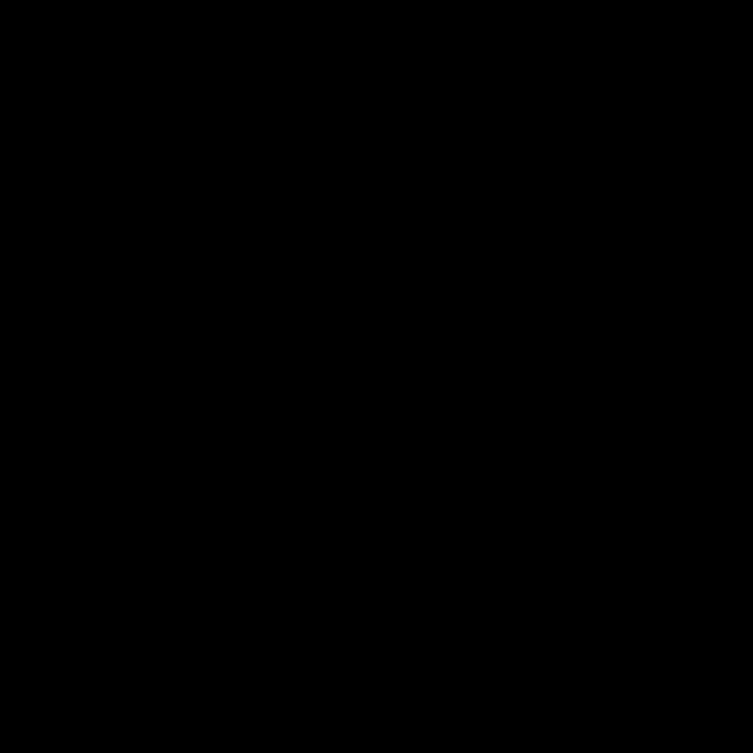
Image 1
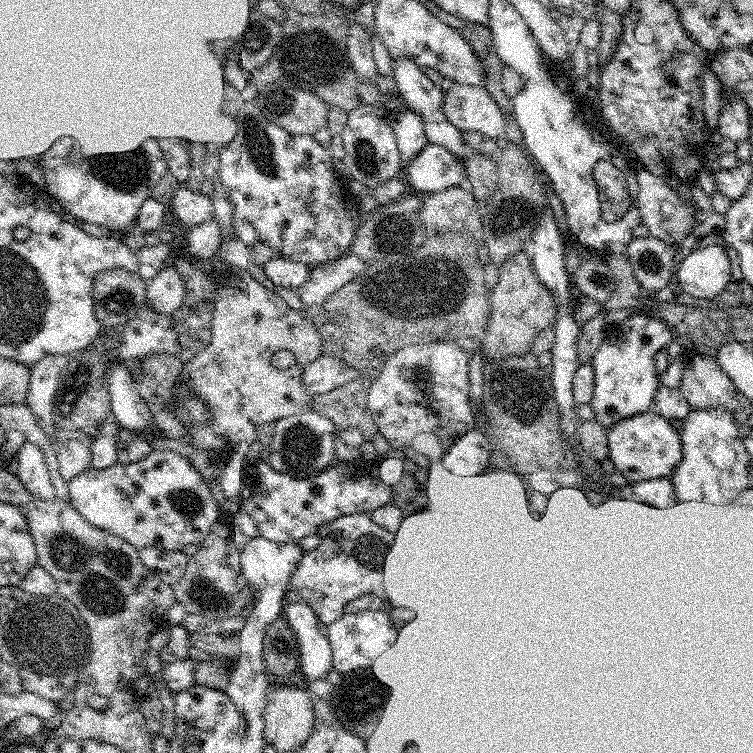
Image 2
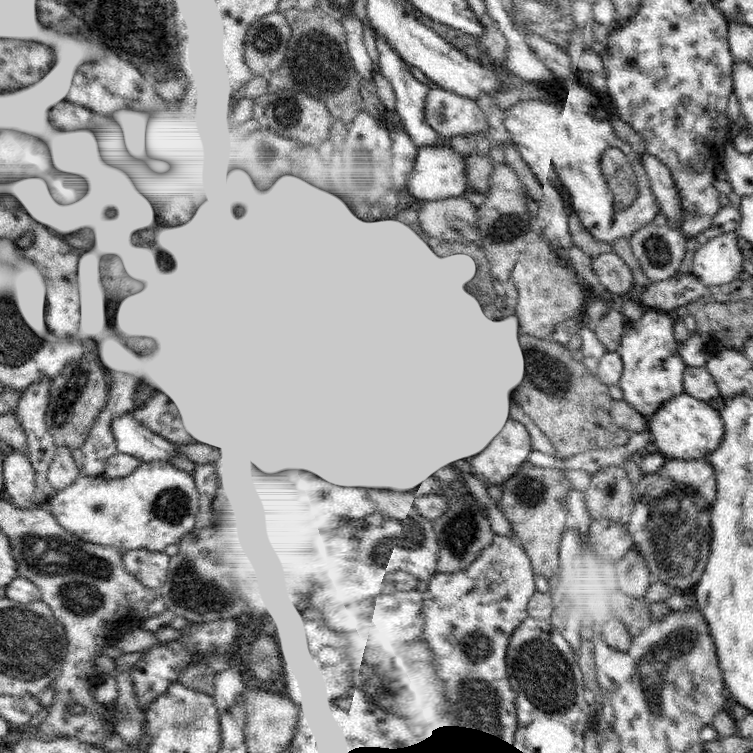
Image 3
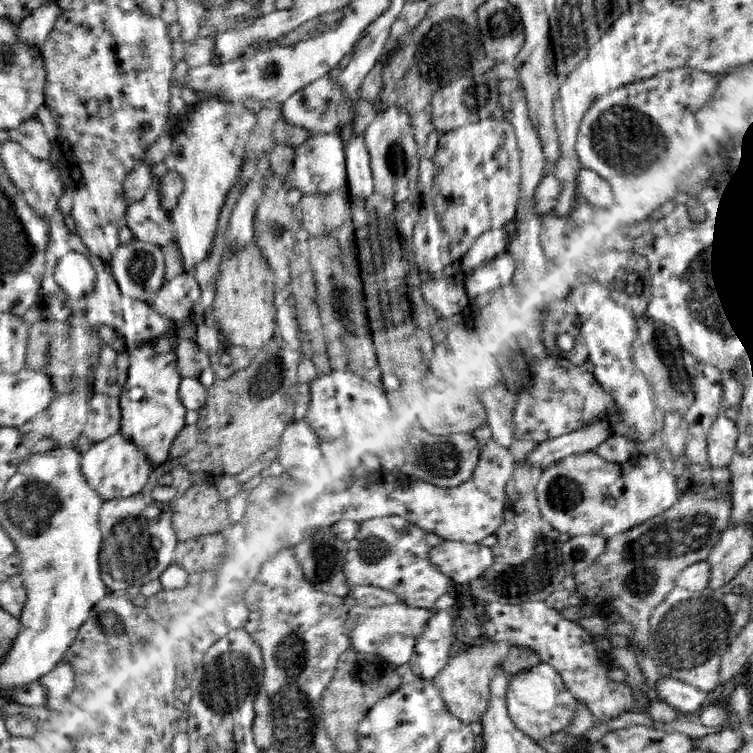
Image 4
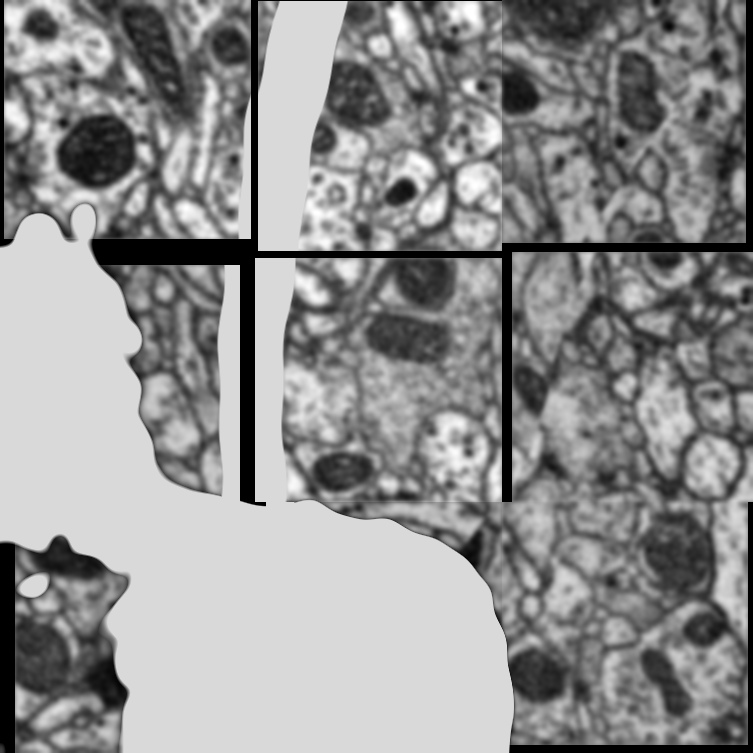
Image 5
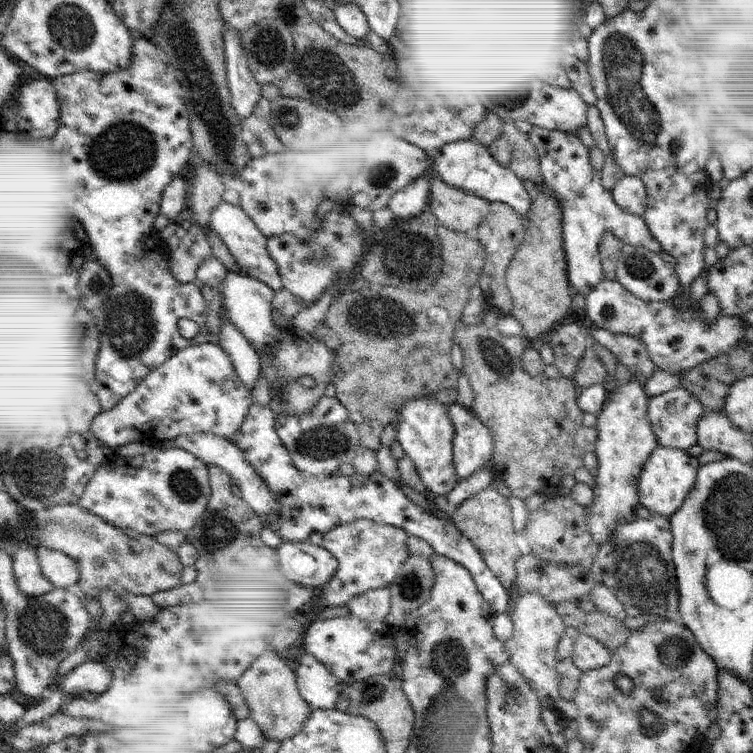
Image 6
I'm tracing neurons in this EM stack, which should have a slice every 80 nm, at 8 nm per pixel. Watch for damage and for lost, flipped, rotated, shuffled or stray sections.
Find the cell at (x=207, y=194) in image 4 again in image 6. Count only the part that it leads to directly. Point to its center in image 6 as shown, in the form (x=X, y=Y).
(x=589, y=210)

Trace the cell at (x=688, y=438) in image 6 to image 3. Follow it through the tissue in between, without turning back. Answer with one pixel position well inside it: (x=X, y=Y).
(x=700, y=383)

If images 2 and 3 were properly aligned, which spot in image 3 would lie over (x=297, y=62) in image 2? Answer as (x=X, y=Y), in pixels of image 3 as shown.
(x=302, y=66)

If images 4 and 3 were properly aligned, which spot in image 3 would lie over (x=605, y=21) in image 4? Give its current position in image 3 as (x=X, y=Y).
(x=116, y=43)

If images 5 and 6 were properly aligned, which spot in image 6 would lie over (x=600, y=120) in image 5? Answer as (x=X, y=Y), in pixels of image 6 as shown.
(x=590, y=111)

